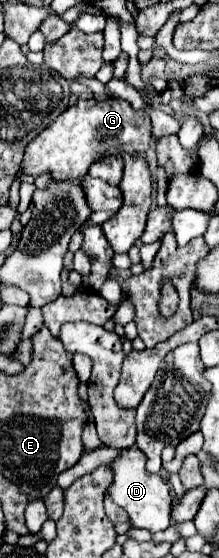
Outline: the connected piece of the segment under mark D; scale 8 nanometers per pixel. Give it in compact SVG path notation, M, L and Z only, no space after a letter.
M139 448L121 450L119 456L109 464L113 480L107 488L107 496L129 514L133 526L159 532L169 526L169 512L171 512L173 496L169 492L165 478L161 474L151 474L145 468L145 464L147 464L147 456L139 452Z

